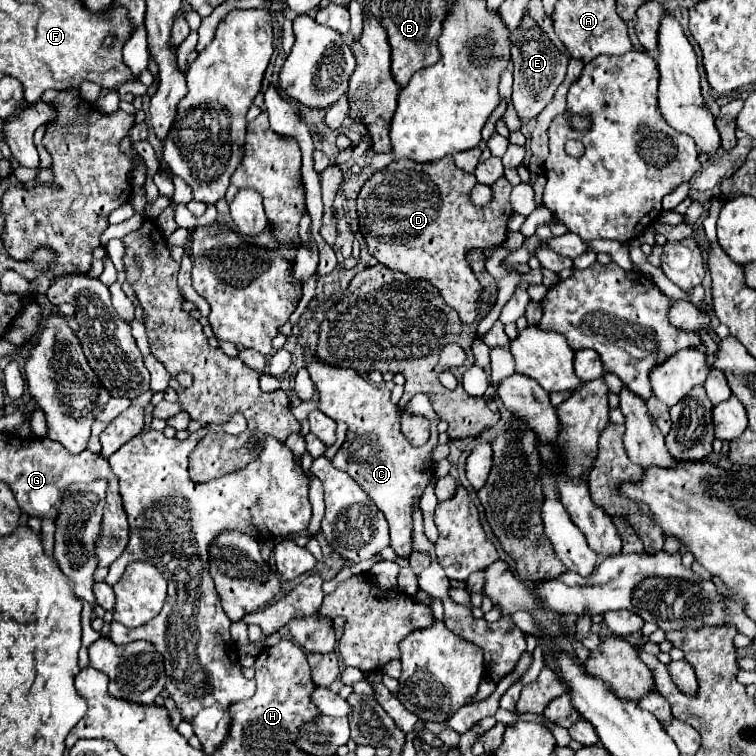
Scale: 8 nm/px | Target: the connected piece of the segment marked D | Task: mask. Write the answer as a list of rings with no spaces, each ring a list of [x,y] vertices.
[[[451,155],[431,163],[397,159],[389,163],[385,169],[373,173],[365,181],[357,199],[361,233],[365,235],[369,249],[379,259],[379,263],[387,265],[393,271],[403,271],[415,279],[429,279],[441,291],[445,303],[451,305],[459,313],[461,321],[467,325],[471,325],[477,319],[483,295],[483,287],[475,277],[471,263],[467,261],[467,251],[473,247],[487,249],[491,245],[501,245],[507,237],[507,223],[513,213],[509,203],[512,185],[505,177],[501,177],[493,185],[493,199],[485,206],[471,205],[469,201],[469,191],[475,183],[475,175],[457,169]]]

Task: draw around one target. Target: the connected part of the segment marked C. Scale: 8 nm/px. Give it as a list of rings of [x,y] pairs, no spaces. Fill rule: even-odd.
[[[305,349],[305,367],[319,391],[319,409],[335,421],[343,421],[349,425],[347,439],[333,457],[333,465],[341,471],[347,471],[361,489],[379,505],[385,513],[391,533],[391,547],[399,557],[409,555],[411,549],[411,503],[419,497],[425,485],[431,479],[431,461],[427,459],[431,449],[437,445],[437,423],[429,398],[426,395],[415,395],[405,406],[404,410],[411,413],[421,413],[431,423],[431,437],[423,447],[411,445],[401,433],[401,415],[403,411],[389,401],[391,391],[377,389],[369,381],[365,381],[355,369],[341,369],[323,363],[317,355],[311,355]],[[335,377],[335,381],[333,381]]]

